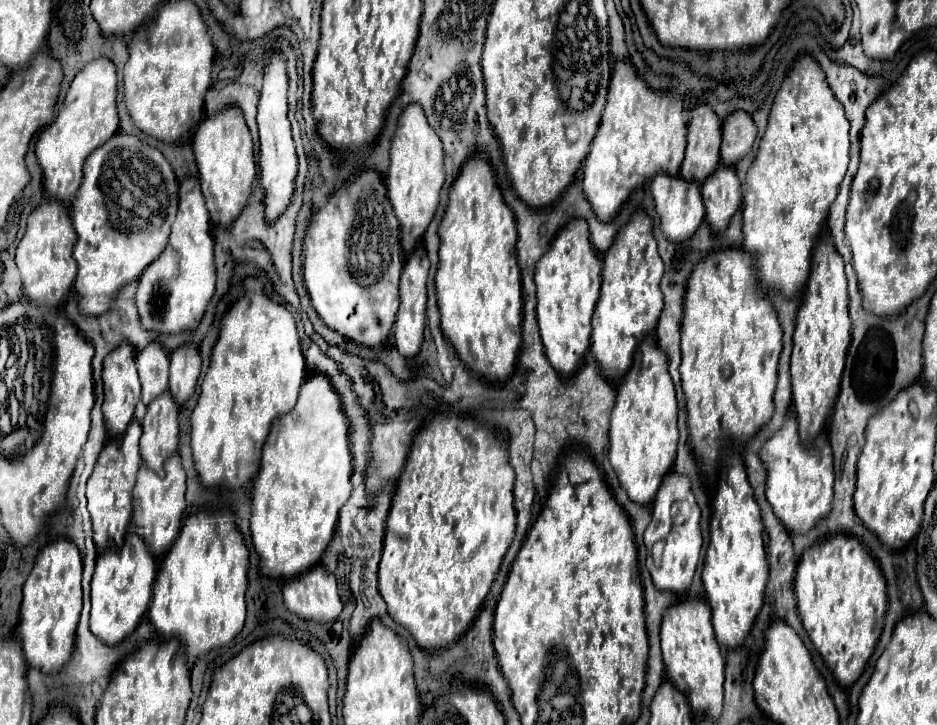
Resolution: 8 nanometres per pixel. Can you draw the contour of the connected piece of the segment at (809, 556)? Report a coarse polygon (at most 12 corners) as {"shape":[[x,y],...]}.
{"shape":[[856,536],[806,550],[800,620],[842,686],[882,634],[886,582]]}

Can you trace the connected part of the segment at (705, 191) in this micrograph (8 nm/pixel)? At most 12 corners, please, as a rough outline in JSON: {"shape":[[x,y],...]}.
{"shape":[[722,166],[702,184],[706,222],[724,232],[742,204],[736,170]]}

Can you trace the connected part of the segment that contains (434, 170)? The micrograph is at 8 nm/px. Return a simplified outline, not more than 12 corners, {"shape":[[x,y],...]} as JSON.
{"shape":[[418,104],[392,138],[388,198],[412,254],[444,186],[442,142]]}

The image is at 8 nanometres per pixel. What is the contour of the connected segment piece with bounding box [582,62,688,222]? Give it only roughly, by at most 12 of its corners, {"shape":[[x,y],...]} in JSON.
{"shape":[[616,62],[582,186],[614,220],[658,172],[680,174],[680,96]]}

